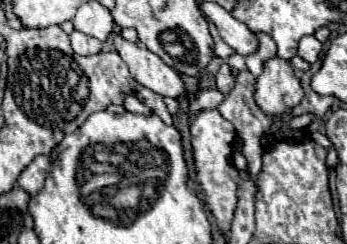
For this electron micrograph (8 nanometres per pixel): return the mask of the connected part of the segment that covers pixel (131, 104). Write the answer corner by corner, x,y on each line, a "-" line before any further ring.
131,94
125,96
123,106
125,106
125,110
129,110
129,112
137,112
137,114
151,114
151,110
149,110
143,102
139,102
135,96
131,96

